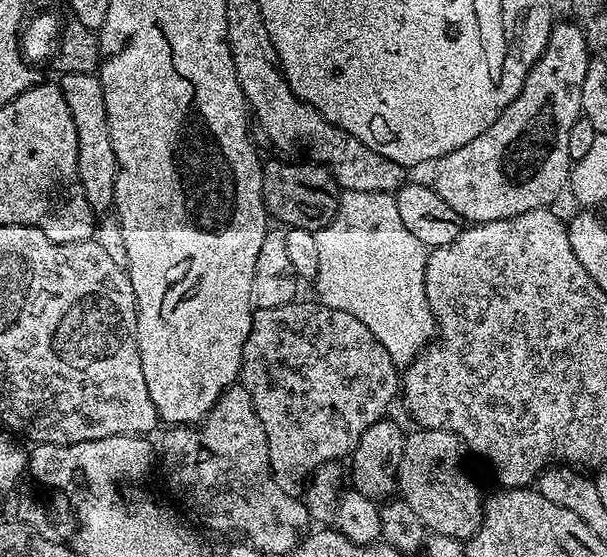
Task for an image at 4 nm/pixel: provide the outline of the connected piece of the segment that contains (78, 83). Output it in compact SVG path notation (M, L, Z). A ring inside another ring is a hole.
M62 74L60 89L72 112L78 141L78 175L88 204L96 212L106 212L114 205L114 178L118 175L116 156L108 132L108 112L104 108L104 92L94 74Z

